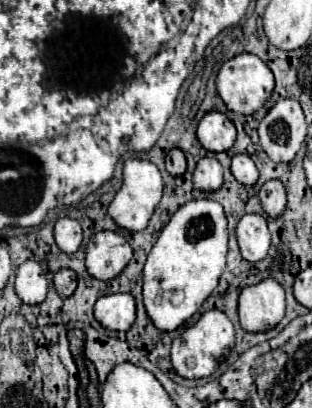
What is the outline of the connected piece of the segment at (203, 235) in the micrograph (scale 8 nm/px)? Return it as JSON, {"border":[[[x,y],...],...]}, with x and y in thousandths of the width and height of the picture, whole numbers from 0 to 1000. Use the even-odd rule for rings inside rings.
{"border":[[[615,488],[577,502],[462,650],[462,752],[506,806],[558,811],[641,757],[724,659],[724,600],[724,527],[699,493]]]}

